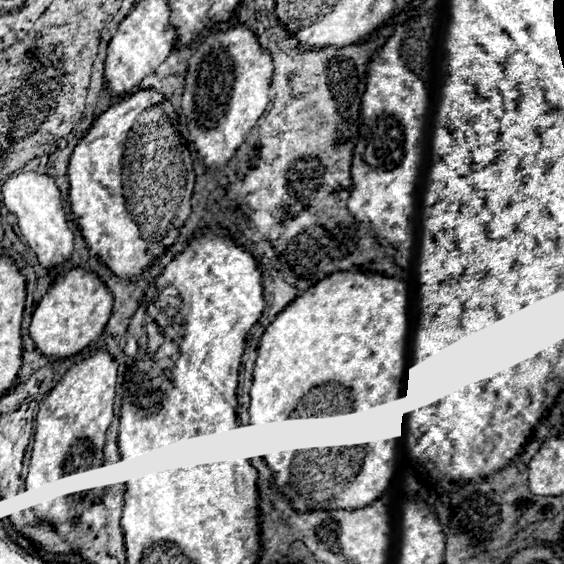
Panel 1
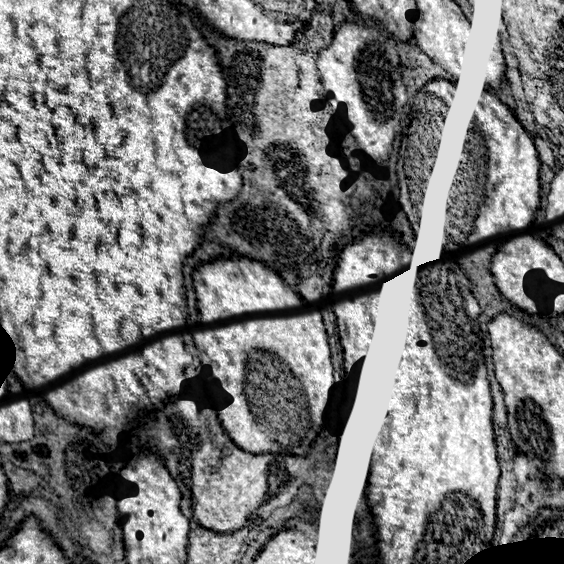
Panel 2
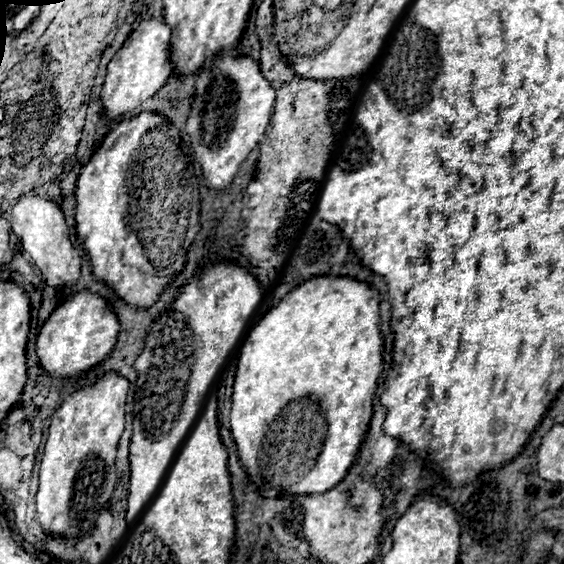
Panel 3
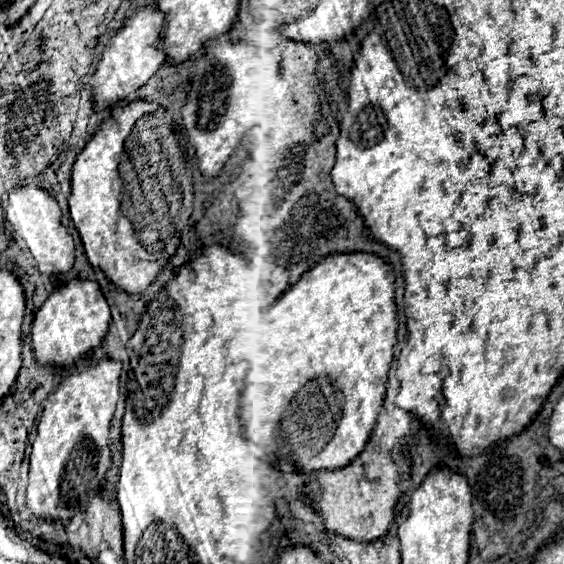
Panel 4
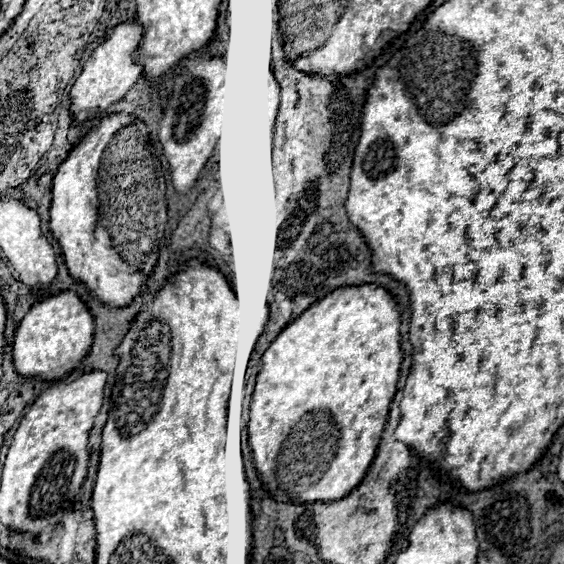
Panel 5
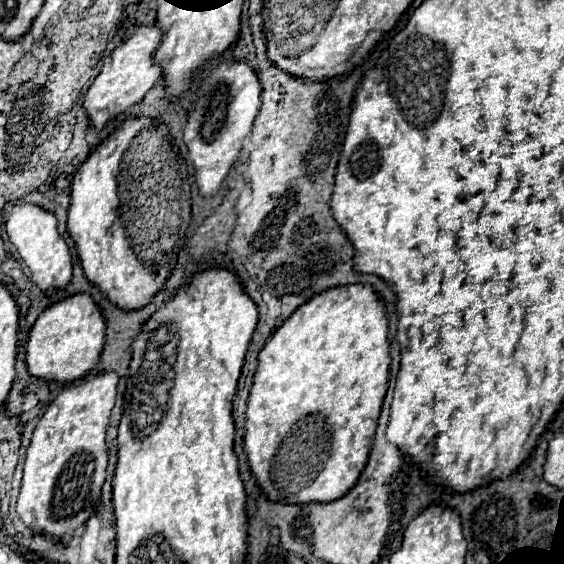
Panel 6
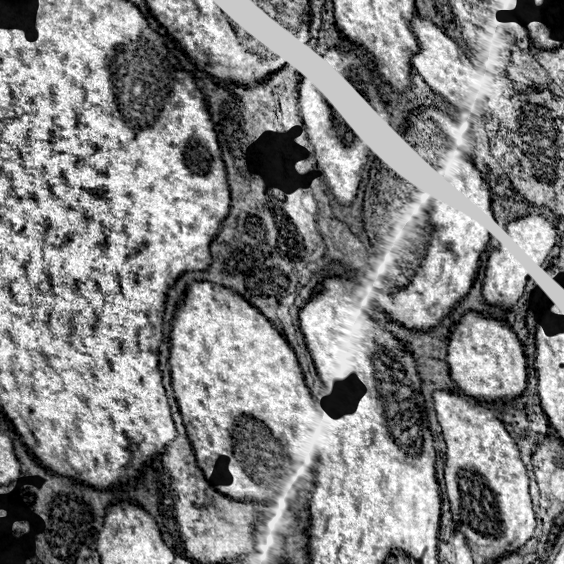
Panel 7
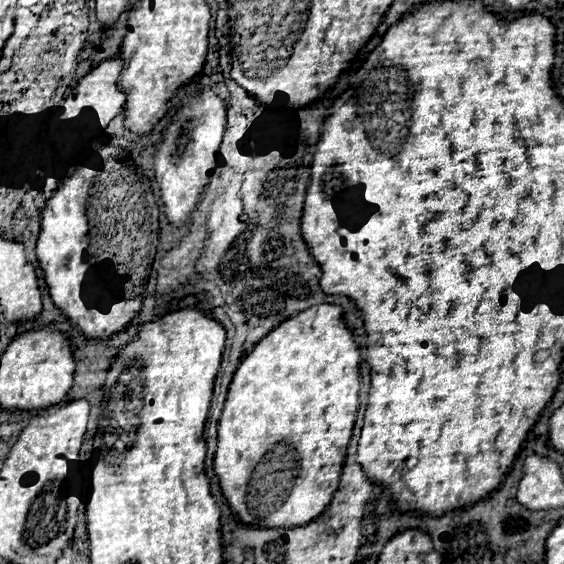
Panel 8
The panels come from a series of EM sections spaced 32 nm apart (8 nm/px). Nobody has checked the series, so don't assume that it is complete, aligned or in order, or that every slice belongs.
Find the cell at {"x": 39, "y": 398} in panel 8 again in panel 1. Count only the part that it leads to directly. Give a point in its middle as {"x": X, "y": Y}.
{"x": 76, "y": 313}

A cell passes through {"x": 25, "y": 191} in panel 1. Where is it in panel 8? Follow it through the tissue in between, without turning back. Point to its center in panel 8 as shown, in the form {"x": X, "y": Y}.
{"x": 2, "y": 261}

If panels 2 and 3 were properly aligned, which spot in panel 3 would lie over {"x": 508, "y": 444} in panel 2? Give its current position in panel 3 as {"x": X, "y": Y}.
{"x": 116, "y": 495}

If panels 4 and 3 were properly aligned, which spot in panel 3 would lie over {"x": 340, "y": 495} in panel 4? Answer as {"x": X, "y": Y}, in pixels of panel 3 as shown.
{"x": 323, "y": 521}

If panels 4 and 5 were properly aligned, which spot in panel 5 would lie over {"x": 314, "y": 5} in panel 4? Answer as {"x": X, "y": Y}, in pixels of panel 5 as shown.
{"x": 325, "y": 36}

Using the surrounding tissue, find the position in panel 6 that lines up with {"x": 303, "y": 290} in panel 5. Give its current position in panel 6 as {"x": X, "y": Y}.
{"x": 290, "y": 290}

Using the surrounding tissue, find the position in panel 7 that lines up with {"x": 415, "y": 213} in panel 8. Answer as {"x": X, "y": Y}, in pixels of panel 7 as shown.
{"x": 116, "y": 189}

